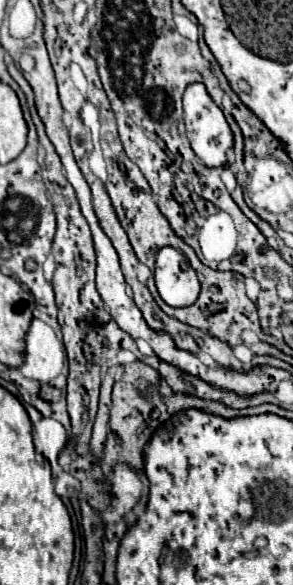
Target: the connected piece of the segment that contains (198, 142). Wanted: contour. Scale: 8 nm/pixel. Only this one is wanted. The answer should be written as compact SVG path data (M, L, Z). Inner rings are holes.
M200 82L190 84L184 92L182 104L184 104L184 122L186 122L188 138L190 138L190 144L192 144L192 150L196 152L196 156L210 168L226 164L226 150L232 146L232 140L234 140L232 130L230 130L222 110L210 98L206 86Z

